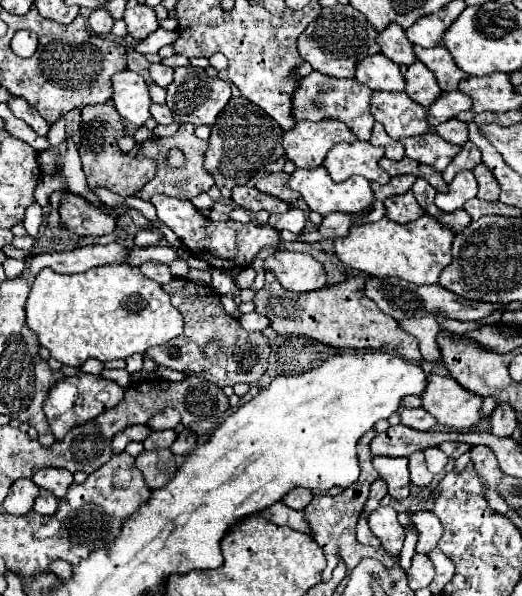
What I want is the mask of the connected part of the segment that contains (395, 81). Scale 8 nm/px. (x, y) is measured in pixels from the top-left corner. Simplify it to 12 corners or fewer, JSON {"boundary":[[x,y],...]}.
{"boundary":[[377,53],[357,63],[357,81],[373,91],[403,91],[399,65]]}

